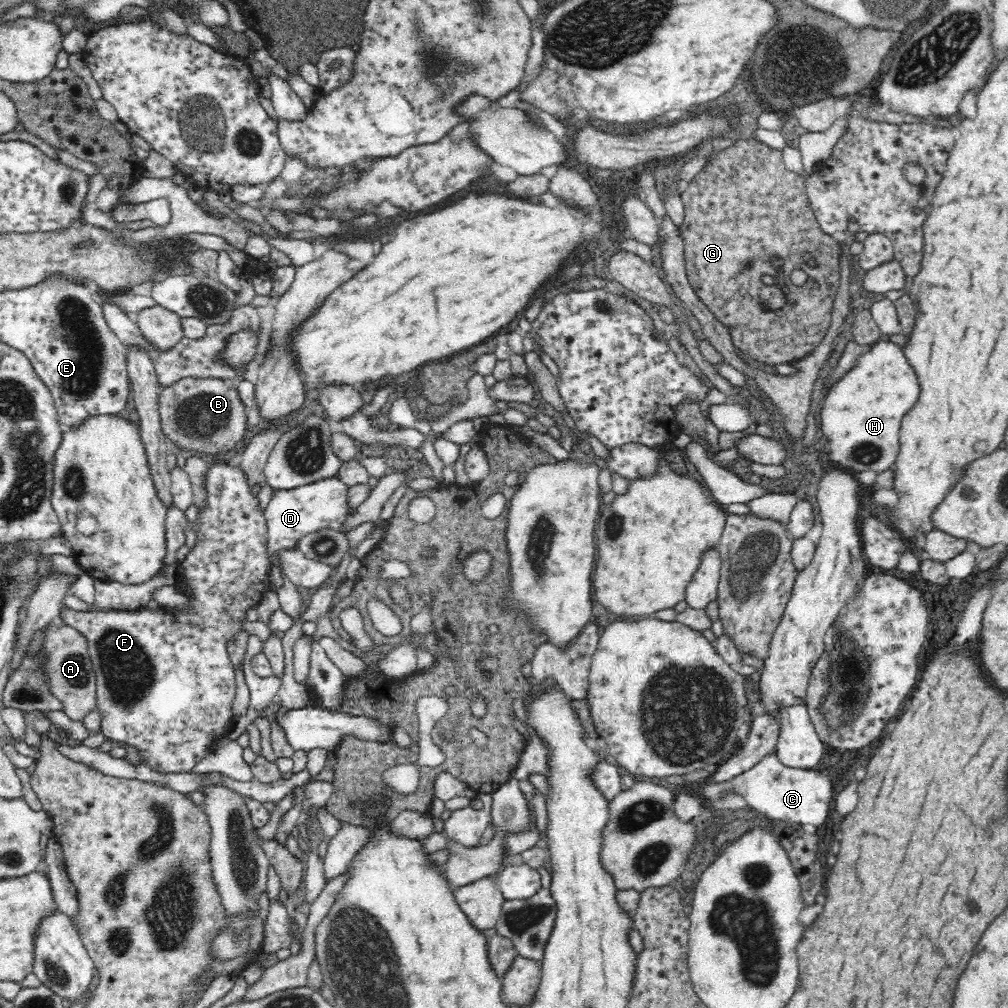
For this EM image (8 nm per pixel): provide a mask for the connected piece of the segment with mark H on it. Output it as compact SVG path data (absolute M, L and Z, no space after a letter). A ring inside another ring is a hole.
M878 339L866 349L856 366L828 390L822 402L822 432L834 442L827 445L831 460L855 471L882 472L893 468L900 454L900 430L904 416L920 400L920 379L905 354L905 347Z

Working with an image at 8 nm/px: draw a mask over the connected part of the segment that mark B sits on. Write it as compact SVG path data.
M186 378L162 387L159 396L161 426L170 444L186 450L225 456L239 449L248 430L246 406L236 386L225 379Z

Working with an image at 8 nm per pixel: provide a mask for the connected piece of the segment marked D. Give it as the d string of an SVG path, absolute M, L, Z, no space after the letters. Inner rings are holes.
M340 475L322 477L312 484L305 484L290 491L275 490L267 508L265 518L268 526L270 554L280 549L291 548L302 538L324 531L347 533L349 516L356 507L350 503L350 488Z

